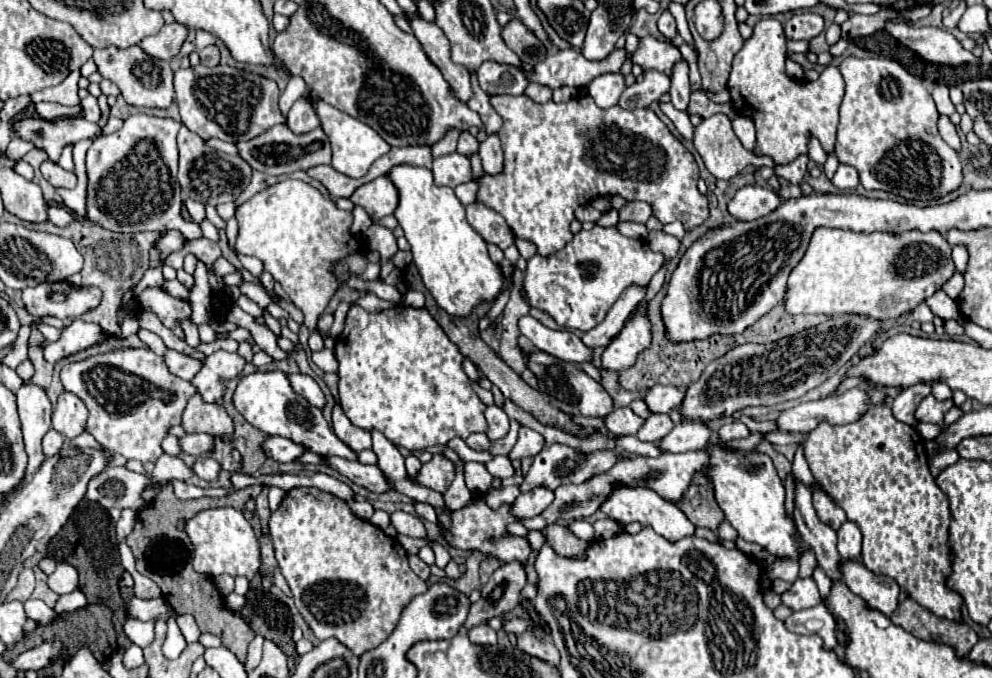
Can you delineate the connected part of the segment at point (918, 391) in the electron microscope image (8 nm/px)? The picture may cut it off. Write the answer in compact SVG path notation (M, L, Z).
M917 383L906 387L906 389L902 389L902 391L896 395L894 403L892 403L892 413L894 413L894 417L896 417L898 421L902 421L902 423L916 427L918 424L918 421L914 417L916 407L918 407L918 403L920 403L924 397L928 397L930 393L932 393L932 387L926 385L926 383Z

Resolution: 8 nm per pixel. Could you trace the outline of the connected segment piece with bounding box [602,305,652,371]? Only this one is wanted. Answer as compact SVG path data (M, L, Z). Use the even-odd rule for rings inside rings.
M640 305L630 313L618 337L604 349L602 367L612 371L622 371L634 365L636 355L650 347L652 323L648 319L648 307Z

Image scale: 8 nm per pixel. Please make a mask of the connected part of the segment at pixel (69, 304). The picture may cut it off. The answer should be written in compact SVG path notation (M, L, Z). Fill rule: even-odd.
M56 281L24 289L22 299L32 317L54 315L58 319L66 319L80 317L98 307L102 291L98 287L76 287L68 281Z

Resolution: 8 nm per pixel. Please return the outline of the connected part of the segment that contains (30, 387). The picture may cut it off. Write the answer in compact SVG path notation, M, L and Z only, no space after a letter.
M34 383L22 385L16 391L16 397L18 397L18 413L22 421L22 431L24 431L24 447L28 455L26 477L22 479L22 485L26 485L26 481L30 481L30 477L40 469L44 461L42 437L50 429L52 405L44 389Z

